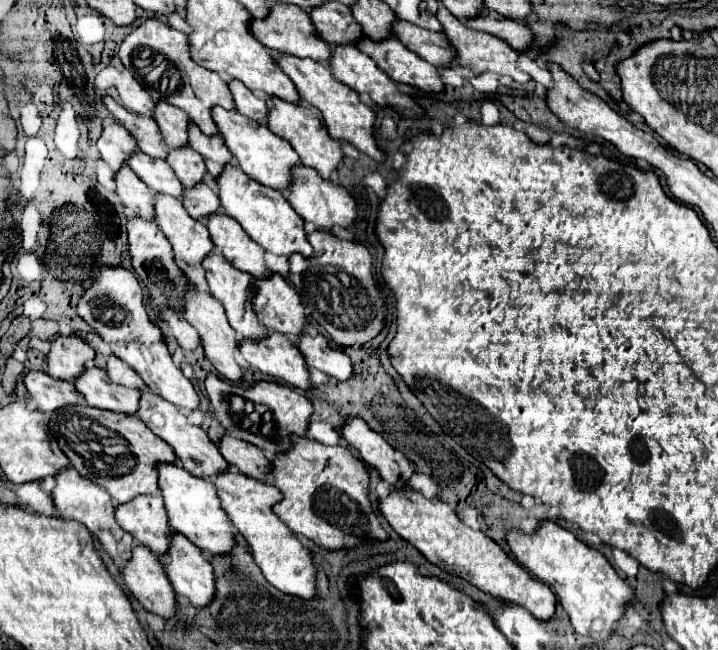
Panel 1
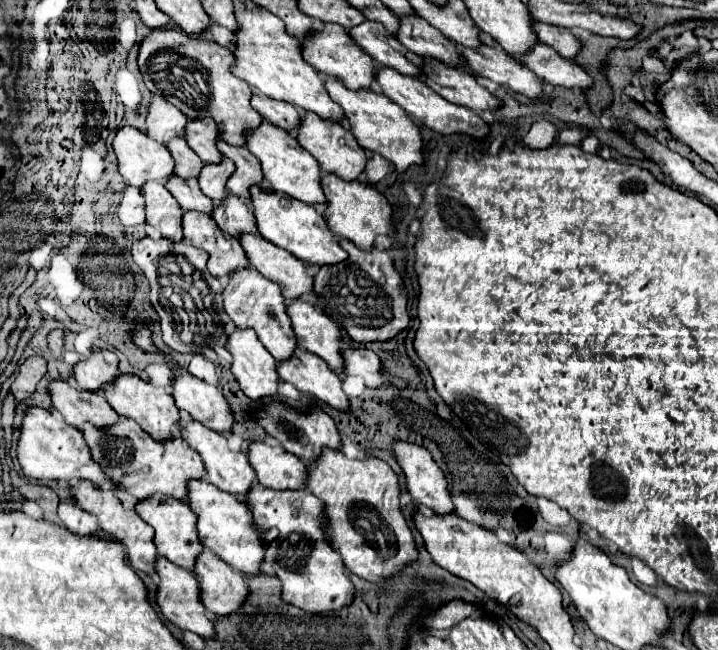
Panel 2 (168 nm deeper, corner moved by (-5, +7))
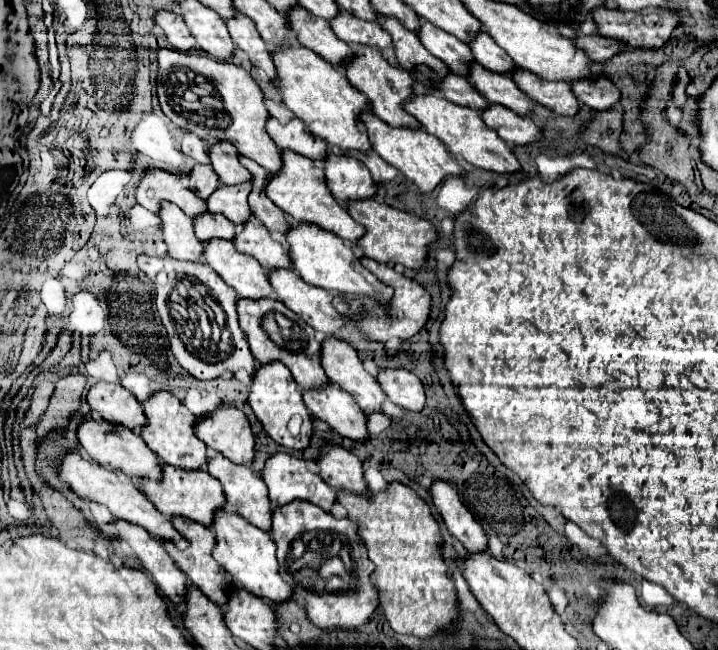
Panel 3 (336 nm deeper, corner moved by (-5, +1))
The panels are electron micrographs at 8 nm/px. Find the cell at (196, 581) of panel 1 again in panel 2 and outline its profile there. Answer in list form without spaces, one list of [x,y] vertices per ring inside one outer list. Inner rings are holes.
[[[211,550],[199,554],[199,560],[195,560],[193,576],[199,580],[201,602],[205,610],[217,616],[239,610],[239,606],[249,594],[241,572],[235,572]]]

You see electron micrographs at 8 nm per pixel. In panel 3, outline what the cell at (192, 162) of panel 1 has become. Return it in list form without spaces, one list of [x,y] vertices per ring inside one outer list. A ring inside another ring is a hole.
[[[251,182],[237,186],[221,186],[207,202],[209,212],[221,212],[233,224],[243,226],[243,222],[251,220],[251,208],[247,204],[249,192],[251,192]]]

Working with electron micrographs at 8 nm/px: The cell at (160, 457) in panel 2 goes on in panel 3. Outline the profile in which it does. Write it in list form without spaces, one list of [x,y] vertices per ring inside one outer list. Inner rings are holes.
[[[165,464],[163,468],[163,480],[161,482],[153,482],[153,480],[141,480],[139,482],[141,488],[145,490],[145,494],[149,496],[149,500],[157,506],[157,510],[165,516],[181,516],[187,520],[193,520],[197,524],[203,524],[207,528],[213,526],[213,518],[215,512],[225,508],[225,498],[223,498],[223,488],[219,486],[219,480],[213,478],[211,474],[203,472],[203,470],[195,470],[195,472],[187,472],[175,466]]]

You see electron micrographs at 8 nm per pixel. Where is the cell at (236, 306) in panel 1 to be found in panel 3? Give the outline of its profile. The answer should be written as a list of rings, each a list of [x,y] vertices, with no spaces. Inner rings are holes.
[[[269,298],[239,300],[237,312],[239,312],[239,324],[247,334],[247,340],[249,340],[249,346],[251,346],[251,352],[253,352],[257,364],[267,364],[267,362],[279,360],[281,364],[285,364],[291,370],[295,382],[301,388],[317,390],[317,386],[331,384],[331,380],[327,378],[327,374],[321,366],[323,336],[315,334],[315,330],[307,322],[303,322],[297,314],[287,310],[287,306],[283,306],[281,302],[269,300]]]

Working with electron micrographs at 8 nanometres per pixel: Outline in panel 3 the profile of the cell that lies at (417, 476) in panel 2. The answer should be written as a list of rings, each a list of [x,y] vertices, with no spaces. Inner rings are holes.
[[[443,480],[433,482],[431,496],[437,506],[437,510],[443,516],[445,526],[449,532],[465,546],[469,554],[485,552],[487,550],[487,536],[483,526],[475,520],[475,516],[467,510],[467,506],[461,502],[457,490],[449,486]]]

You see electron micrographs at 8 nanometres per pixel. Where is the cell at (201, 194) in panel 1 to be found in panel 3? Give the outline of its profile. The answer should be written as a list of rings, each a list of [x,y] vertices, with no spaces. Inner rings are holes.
[[[253,220],[247,222],[247,224],[243,226],[243,230],[235,236],[233,244],[235,244],[235,248],[237,248],[239,252],[255,256],[255,258],[259,260],[259,264],[265,266],[265,270],[277,270],[277,268],[289,268],[289,270],[293,270],[291,258],[287,258],[287,242],[283,242],[283,240],[279,240],[279,238],[271,238],[271,232],[269,232],[261,222],[257,222],[257,220],[255,220],[255,222],[253,222]]]

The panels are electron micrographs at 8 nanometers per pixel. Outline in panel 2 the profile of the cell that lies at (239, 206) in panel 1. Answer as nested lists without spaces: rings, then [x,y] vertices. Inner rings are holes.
[[[251,186],[251,208],[253,208],[253,216],[255,216],[259,234],[265,240],[277,244],[279,248],[285,248],[287,252],[291,252],[295,258],[299,258],[307,264],[317,264],[317,266],[343,262],[347,258],[347,254],[337,244],[335,234],[327,228],[321,212],[315,206],[303,204],[301,200],[295,200],[289,196],[283,196],[283,192]]]

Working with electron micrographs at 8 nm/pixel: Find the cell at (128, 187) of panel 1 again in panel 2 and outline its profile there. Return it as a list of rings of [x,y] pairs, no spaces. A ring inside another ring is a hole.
[[[147,182],[141,188],[143,198],[145,198],[145,214],[147,222],[161,232],[163,238],[171,240],[181,240],[183,230],[181,230],[181,206],[177,200],[163,188],[161,182]]]

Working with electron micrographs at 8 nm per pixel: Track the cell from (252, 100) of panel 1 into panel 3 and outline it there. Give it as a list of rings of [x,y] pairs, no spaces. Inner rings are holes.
[[[269,118],[267,132],[281,152],[291,150],[311,160],[321,160],[327,156],[327,144],[321,138],[315,138],[315,134],[311,134],[297,118],[289,124],[281,124],[277,118]]]

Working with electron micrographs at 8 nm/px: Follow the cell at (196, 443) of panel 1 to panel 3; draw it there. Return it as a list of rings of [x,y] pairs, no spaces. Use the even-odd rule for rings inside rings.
[[[217,454],[215,458],[209,458],[207,472],[221,482],[231,510],[241,514],[259,530],[271,530],[273,508],[267,496],[267,486],[261,478],[253,476],[249,466],[233,464],[231,460]]]

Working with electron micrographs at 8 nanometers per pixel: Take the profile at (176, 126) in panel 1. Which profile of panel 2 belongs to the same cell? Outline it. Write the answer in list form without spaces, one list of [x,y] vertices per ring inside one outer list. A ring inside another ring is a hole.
[[[189,118],[185,126],[185,140],[189,148],[207,164],[215,164],[223,158],[215,148],[217,126],[211,118]]]

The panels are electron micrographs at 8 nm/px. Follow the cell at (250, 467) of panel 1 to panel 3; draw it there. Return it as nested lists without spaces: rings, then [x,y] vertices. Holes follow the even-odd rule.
[[[287,452],[275,454],[267,460],[265,470],[263,470],[263,480],[269,488],[269,498],[279,500],[279,504],[287,504],[287,502],[293,502],[293,500],[305,500],[305,502],[311,502],[311,504],[331,512],[331,506],[337,502],[335,490],[331,490],[317,474],[313,474],[307,468],[307,462],[303,458],[297,458],[297,456],[287,454]]]

